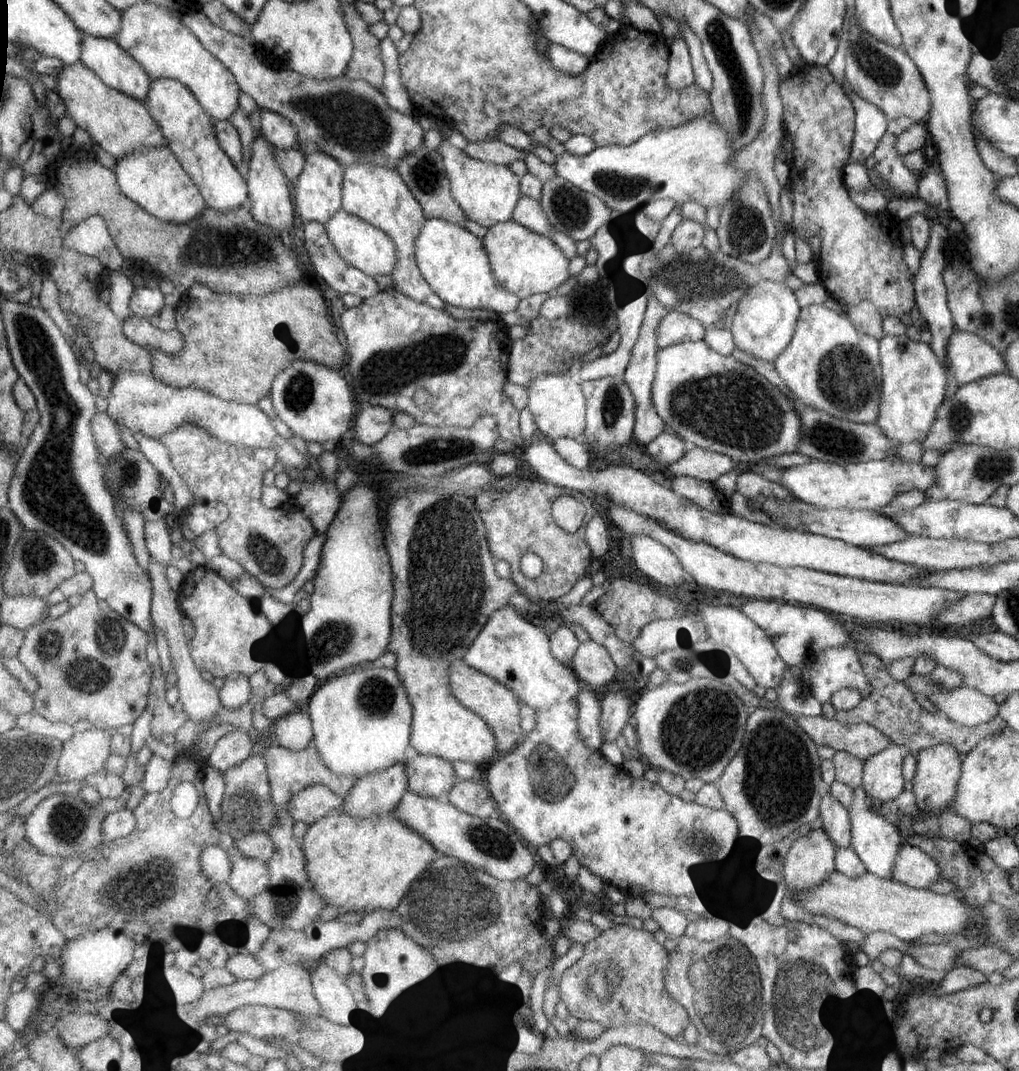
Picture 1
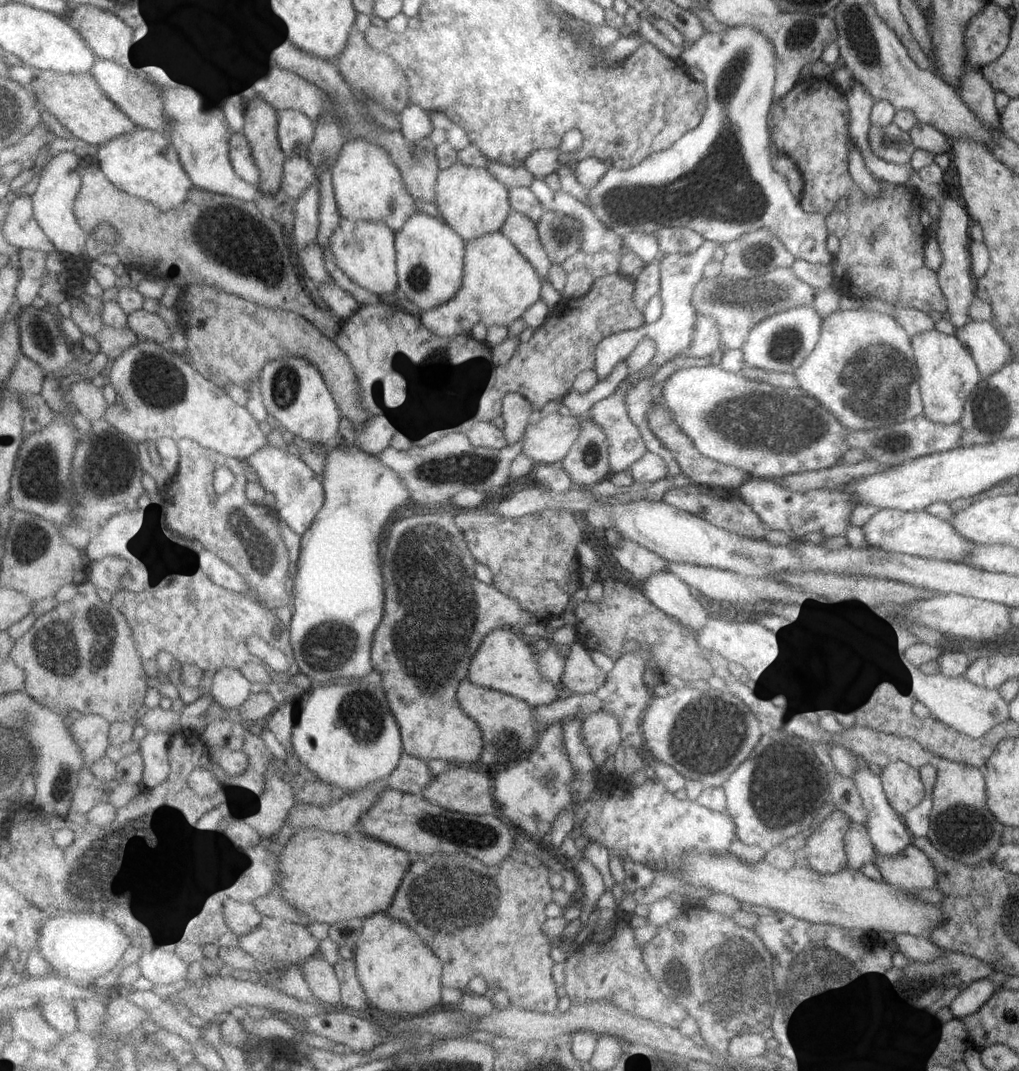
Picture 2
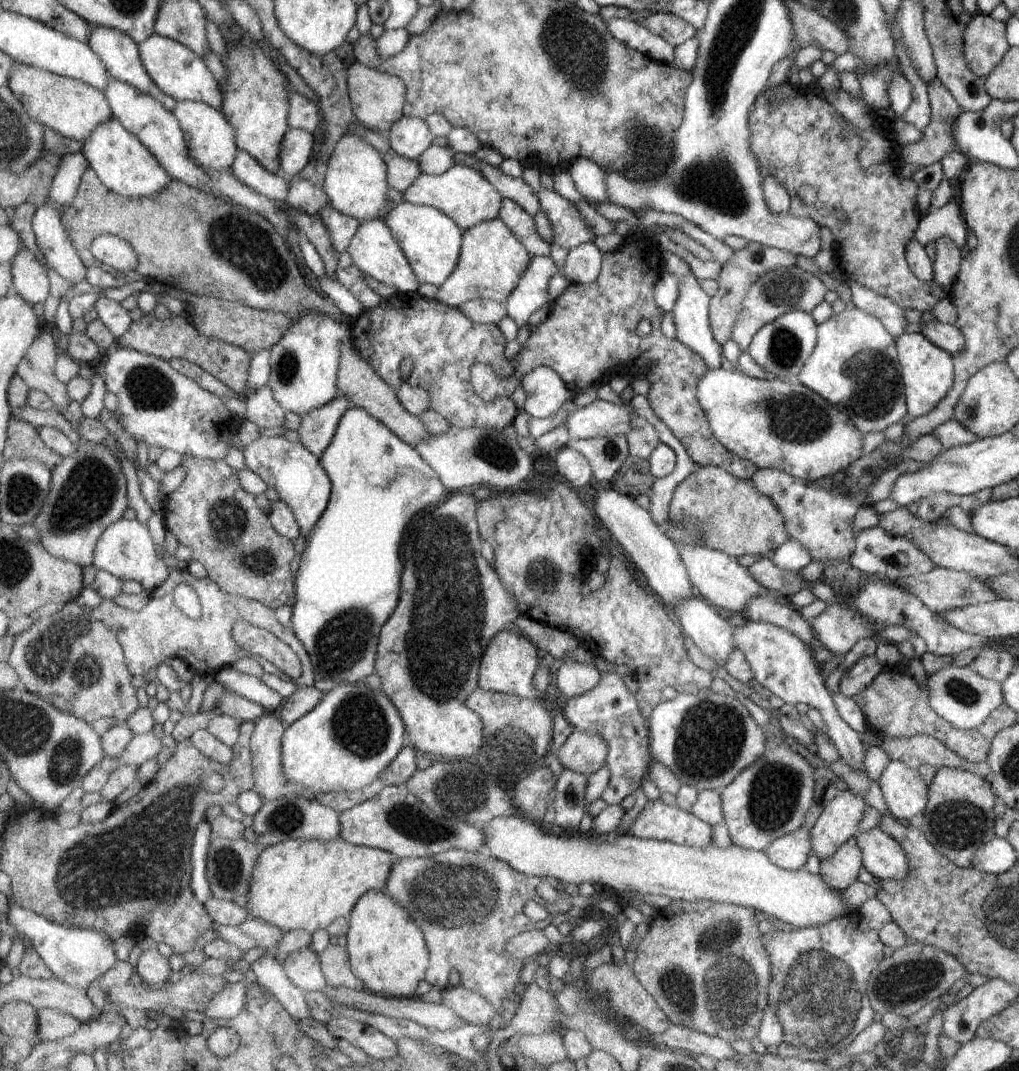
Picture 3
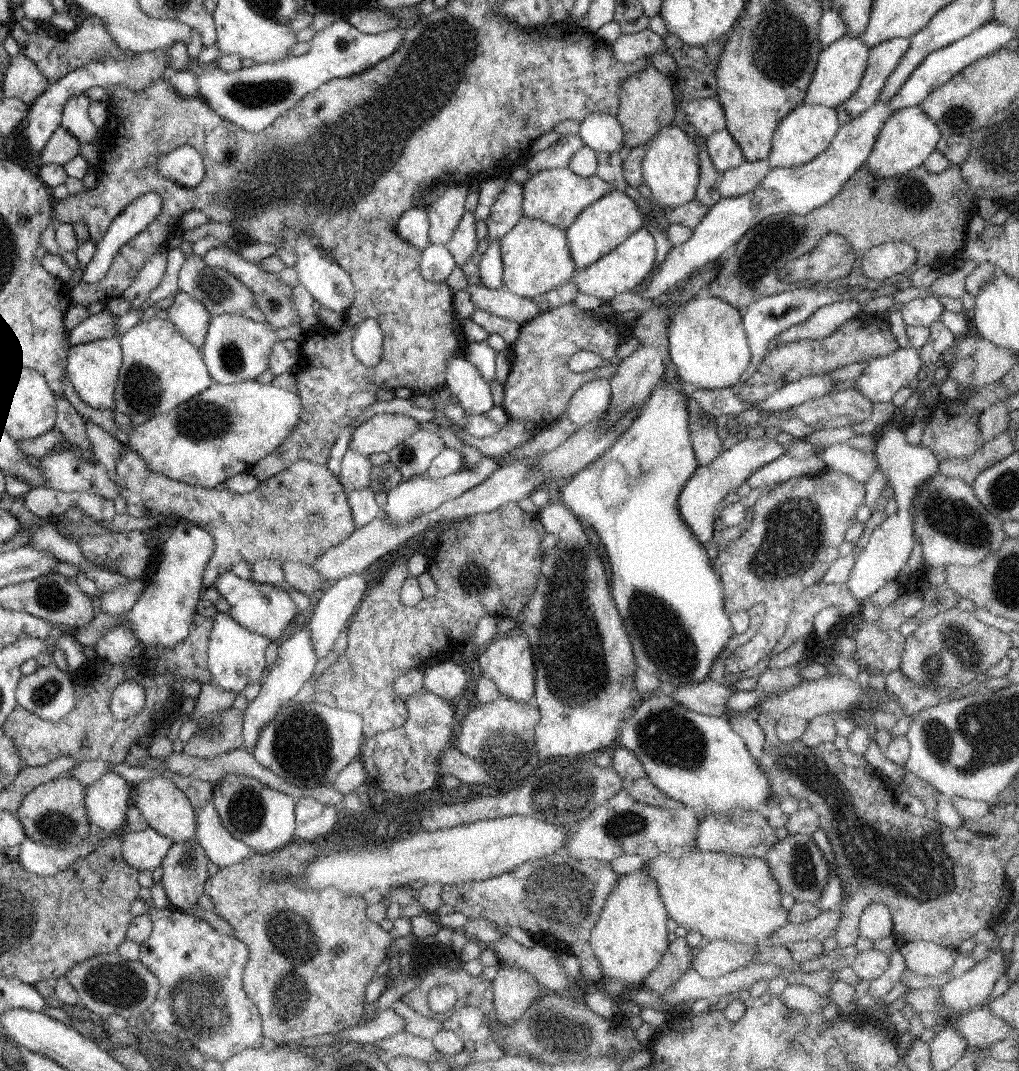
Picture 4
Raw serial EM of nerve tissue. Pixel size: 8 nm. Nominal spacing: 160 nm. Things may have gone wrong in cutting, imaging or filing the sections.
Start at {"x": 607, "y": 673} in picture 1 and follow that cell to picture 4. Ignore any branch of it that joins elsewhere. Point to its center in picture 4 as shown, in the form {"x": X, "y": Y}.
{"x": 445, "y": 680}

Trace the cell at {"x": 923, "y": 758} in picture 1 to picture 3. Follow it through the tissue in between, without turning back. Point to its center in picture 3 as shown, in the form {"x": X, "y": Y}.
{"x": 960, "y": 815}

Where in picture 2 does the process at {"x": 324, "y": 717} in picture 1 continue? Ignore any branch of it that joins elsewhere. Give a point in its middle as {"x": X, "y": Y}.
{"x": 349, "y": 736}

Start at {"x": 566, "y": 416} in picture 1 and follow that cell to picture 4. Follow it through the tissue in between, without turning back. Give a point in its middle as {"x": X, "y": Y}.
{"x": 378, "y": 435}

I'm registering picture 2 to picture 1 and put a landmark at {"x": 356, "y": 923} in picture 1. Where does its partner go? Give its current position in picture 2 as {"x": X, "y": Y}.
{"x": 351, "y": 920}

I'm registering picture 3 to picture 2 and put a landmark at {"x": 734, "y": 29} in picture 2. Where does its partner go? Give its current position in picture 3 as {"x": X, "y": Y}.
{"x": 720, "y": 19}

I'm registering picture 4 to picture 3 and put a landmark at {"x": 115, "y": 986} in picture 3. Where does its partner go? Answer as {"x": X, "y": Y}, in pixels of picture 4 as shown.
{"x": 903, "y": 986}

